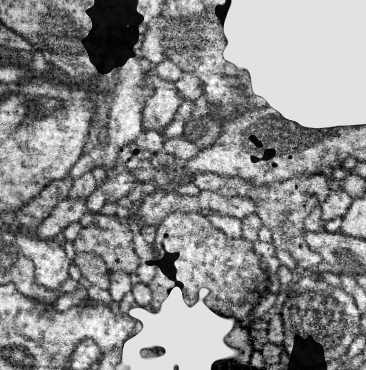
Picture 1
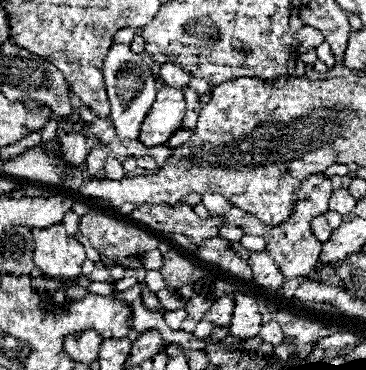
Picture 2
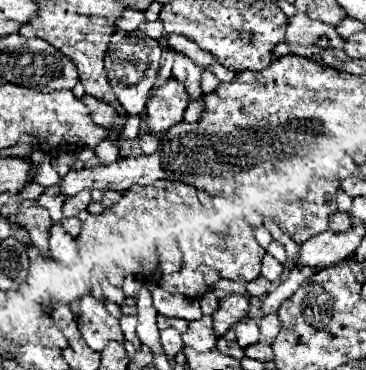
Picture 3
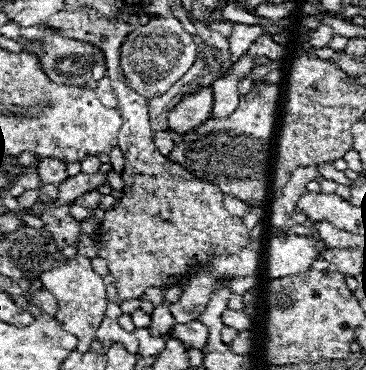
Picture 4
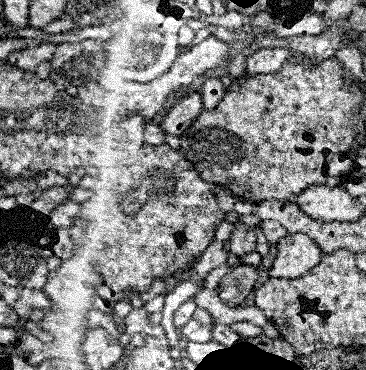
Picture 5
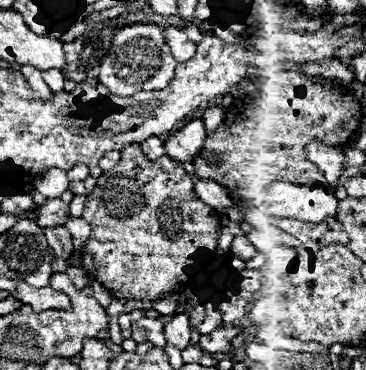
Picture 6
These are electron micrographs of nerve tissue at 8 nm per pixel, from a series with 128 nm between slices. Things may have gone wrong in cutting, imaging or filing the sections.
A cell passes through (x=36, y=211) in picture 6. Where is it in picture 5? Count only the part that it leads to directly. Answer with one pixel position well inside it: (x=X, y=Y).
(x=64, y=216)

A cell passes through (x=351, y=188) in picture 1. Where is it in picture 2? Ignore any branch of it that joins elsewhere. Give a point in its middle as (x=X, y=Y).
(x=358, y=189)

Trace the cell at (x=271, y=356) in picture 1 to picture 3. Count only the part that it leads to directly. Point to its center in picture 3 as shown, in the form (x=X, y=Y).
(x=260, y=351)

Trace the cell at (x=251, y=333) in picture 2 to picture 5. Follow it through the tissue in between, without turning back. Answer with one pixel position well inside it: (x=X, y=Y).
(x=246, y=330)

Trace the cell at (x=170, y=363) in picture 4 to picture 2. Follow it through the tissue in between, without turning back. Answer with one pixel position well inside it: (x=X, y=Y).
(x=174, y=319)

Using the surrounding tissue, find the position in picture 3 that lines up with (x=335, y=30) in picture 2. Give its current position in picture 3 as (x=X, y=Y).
(x=332, y=24)

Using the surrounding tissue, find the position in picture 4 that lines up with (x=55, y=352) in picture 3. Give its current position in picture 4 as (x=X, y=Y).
(x=66, y=356)

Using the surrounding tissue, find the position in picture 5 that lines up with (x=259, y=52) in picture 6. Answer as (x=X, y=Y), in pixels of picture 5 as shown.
(x=257, y=37)

